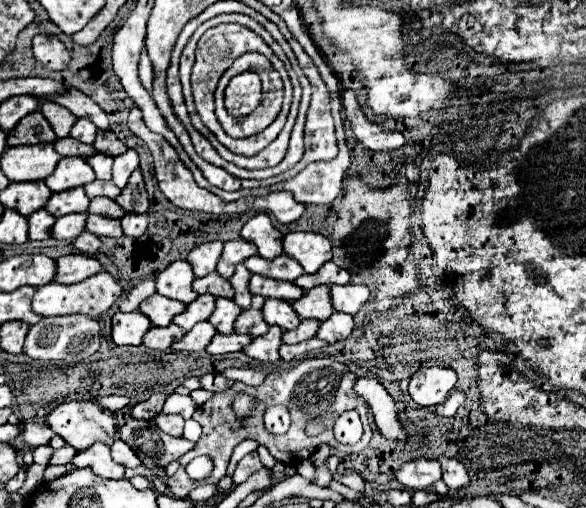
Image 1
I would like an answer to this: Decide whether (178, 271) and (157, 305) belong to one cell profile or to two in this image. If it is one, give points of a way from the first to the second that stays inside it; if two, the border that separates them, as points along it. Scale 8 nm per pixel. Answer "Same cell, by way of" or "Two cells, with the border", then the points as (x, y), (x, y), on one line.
Two cells, with the border (156, 293), (162, 294), (167, 298), (172, 298), (173, 300), (179, 300), (179, 302), (182, 302), (186, 305)

